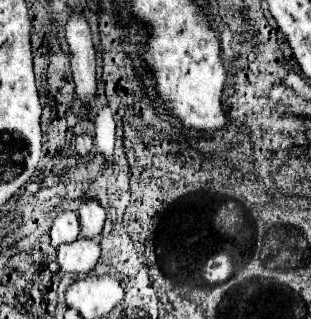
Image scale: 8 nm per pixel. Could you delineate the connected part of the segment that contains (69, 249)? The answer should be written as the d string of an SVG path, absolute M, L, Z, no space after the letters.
M78 236L74 244L62 244L62 248L58 248L58 264L62 272L76 272L78 276L84 276L94 268L98 258L100 242L96 238L86 240L84 236Z

